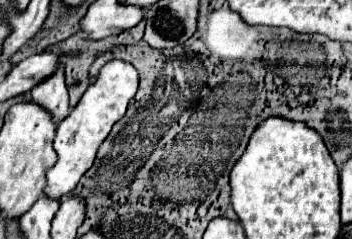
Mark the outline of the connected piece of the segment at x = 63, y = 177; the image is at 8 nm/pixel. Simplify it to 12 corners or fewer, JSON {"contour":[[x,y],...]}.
{"contour":[[111,60],[57,126],[43,196],[61,200],[125,114],[137,70]]}

